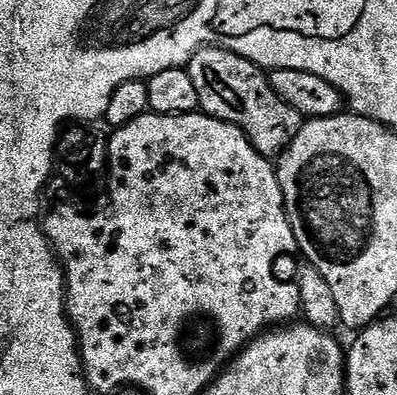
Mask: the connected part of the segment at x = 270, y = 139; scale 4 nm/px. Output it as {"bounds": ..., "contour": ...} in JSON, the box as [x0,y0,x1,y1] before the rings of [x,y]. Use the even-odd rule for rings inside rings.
{"bounds":[187,46,302,160],"contour":[[[205,46],[187,64],[190,80],[198,88],[200,110],[223,122],[237,126],[250,140],[259,154],[272,160],[284,153],[284,149],[298,136],[302,119],[294,108],[281,100],[278,92],[270,88],[267,73],[250,60],[220,46]]]}

